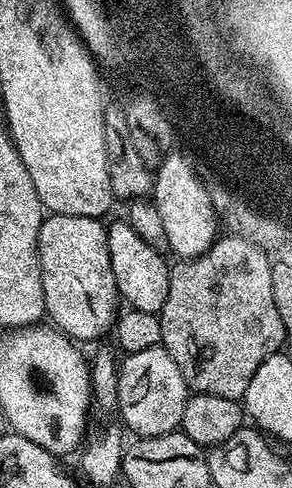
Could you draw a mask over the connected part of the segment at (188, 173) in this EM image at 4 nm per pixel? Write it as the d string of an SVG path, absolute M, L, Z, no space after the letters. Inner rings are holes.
M178 153L168 154L163 159L162 166L154 173L152 190L152 202L160 213L161 222L164 223L170 244L169 252L178 259L199 257L204 251L208 251L220 229L208 191L202 185L191 158L186 157L181 157Z

